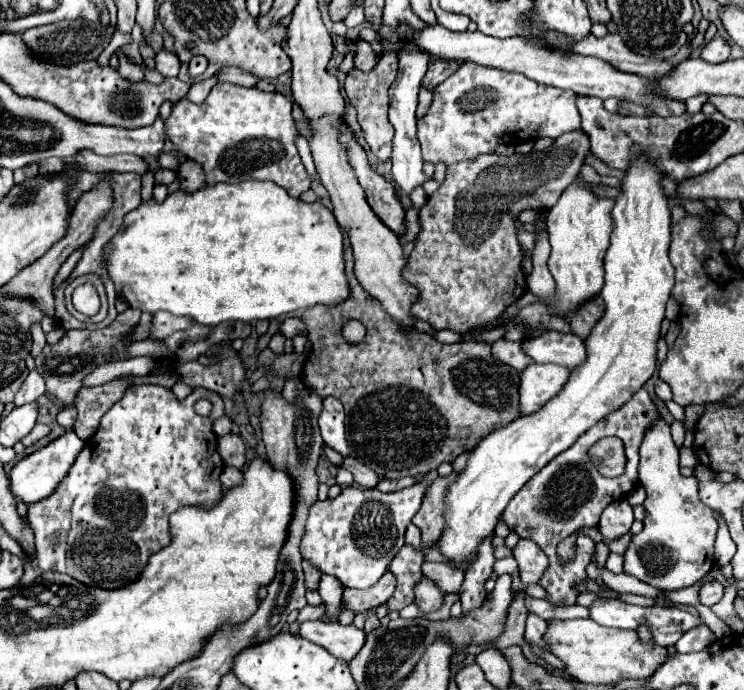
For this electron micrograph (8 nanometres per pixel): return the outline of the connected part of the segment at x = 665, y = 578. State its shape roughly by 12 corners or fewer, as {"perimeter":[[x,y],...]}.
{"perimeter":[[670,426],[648,430],[644,528],[624,572],[664,592],[712,570],[714,510],[678,472]]}

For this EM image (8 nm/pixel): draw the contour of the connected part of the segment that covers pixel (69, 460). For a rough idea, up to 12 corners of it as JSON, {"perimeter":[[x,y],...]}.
{"perimeter":[[72,430],[16,462],[10,492],[44,500],[74,464],[84,442]]}

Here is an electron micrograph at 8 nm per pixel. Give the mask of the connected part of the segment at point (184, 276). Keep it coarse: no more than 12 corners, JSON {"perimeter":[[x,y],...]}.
{"perimeter":[[272,182],[142,202],[116,292],[206,326],[350,298],[342,232]]}

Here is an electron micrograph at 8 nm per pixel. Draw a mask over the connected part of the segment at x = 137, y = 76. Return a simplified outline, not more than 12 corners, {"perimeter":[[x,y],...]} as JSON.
{"perimeter":[[120,62],[120,76],[126,80],[144,80],[142,68]]}

